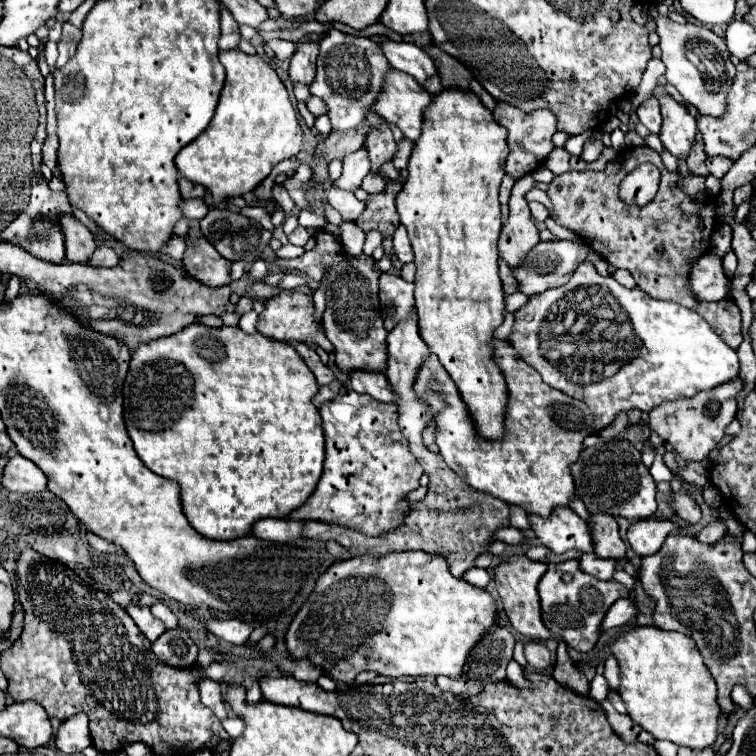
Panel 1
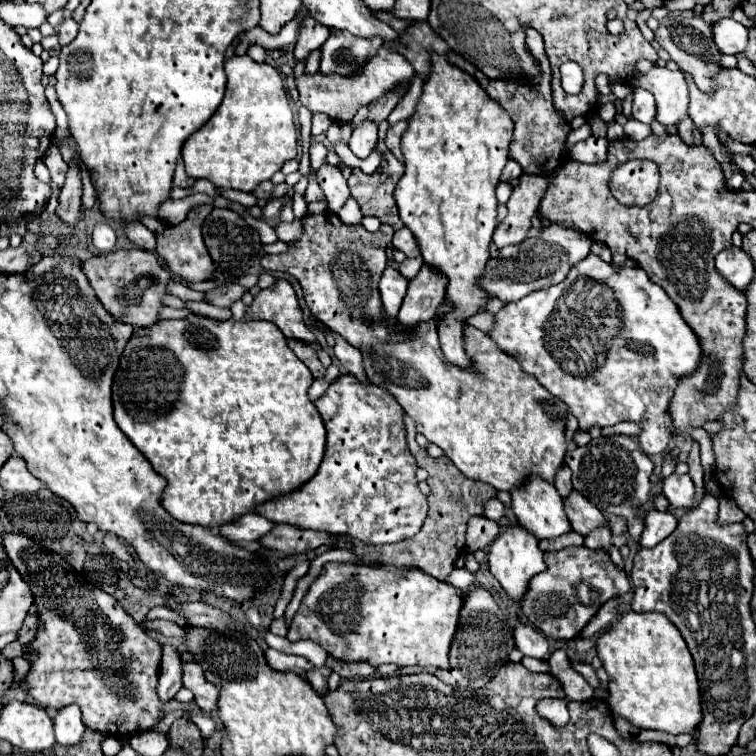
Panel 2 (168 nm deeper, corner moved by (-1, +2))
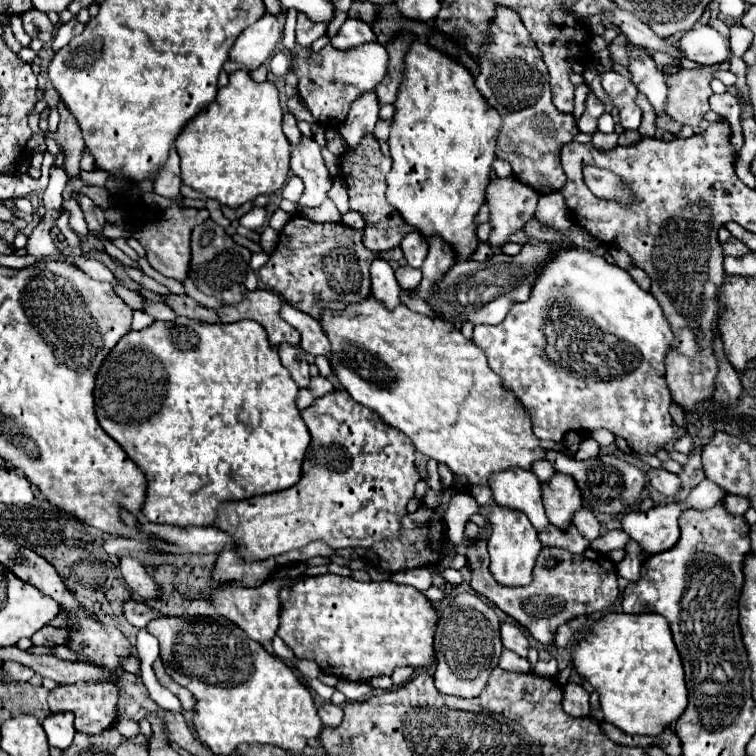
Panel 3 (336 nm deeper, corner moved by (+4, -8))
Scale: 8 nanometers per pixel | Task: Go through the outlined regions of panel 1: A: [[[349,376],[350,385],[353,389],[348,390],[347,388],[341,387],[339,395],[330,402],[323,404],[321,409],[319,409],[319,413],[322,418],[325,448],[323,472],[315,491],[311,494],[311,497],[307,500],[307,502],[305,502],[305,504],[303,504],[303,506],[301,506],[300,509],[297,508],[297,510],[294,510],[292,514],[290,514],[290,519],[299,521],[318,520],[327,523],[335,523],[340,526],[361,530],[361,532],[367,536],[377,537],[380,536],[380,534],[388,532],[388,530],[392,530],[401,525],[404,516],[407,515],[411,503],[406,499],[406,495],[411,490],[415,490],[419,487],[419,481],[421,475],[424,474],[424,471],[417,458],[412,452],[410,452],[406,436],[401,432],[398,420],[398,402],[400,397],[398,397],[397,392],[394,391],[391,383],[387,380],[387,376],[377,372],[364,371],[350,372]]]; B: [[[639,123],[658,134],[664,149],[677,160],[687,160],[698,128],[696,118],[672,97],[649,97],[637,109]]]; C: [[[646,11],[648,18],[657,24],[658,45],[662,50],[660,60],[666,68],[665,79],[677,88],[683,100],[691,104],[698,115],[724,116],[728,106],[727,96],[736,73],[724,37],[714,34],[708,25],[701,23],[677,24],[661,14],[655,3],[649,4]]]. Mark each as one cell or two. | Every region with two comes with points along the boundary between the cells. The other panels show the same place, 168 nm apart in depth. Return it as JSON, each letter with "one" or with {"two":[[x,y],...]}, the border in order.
{"A":{"two":[[352,390],[375,399],[397,405]]},"B":{"two":[[658,98],[662,115],[662,124],[658,135]]},"C":"one"}

